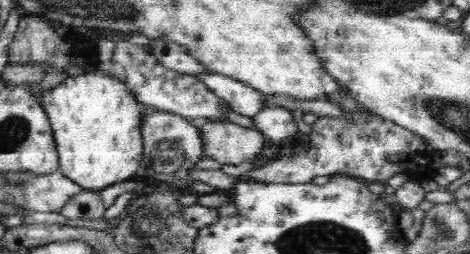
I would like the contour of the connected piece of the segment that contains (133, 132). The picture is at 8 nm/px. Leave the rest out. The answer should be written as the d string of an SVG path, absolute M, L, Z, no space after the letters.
M90 68L78 76L69 74L58 86L44 90L42 104L48 113L59 154L59 170L85 189L99 190L104 187L128 181L138 172L144 160L142 127L150 108L138 100L127 80L120 80L114 74Z

